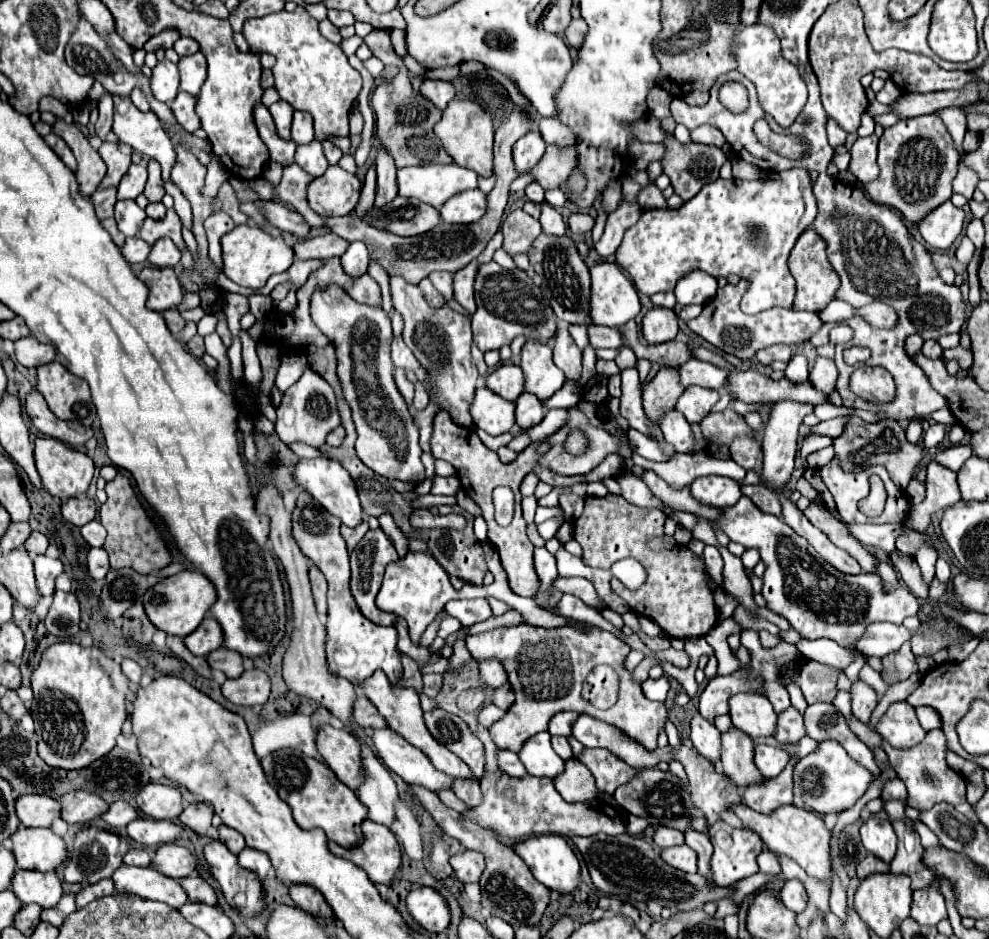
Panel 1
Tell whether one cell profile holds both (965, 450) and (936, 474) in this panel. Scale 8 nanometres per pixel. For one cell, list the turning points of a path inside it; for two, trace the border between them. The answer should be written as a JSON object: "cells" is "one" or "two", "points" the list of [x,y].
{"cells":"two","points":[[933,459],[937,461],[937,463],[940,463],[941,465],[948,467],[949,469],[951,469],[951,471],[958,472]]}

